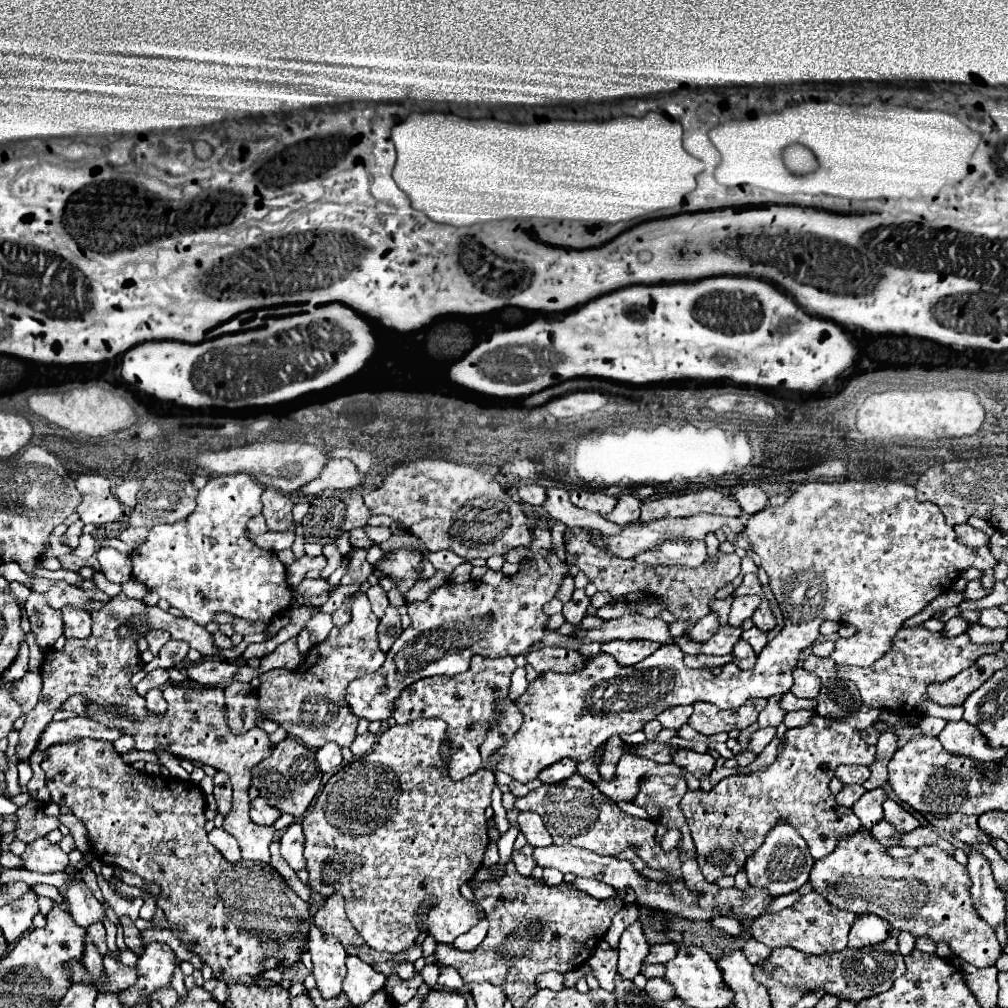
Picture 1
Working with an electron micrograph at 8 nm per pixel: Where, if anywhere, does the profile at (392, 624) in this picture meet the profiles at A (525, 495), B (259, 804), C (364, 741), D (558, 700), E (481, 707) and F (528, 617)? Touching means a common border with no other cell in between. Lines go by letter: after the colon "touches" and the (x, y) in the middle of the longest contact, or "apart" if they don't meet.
A: apart
B: apart
C: apart
D: apart
E: apart
F: touches (394, 642)

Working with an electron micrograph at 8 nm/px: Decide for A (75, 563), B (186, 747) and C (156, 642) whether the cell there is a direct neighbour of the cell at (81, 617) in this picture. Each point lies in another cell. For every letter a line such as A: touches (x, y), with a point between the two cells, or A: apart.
A: apart
B: touches (89, 634)
C: apart

